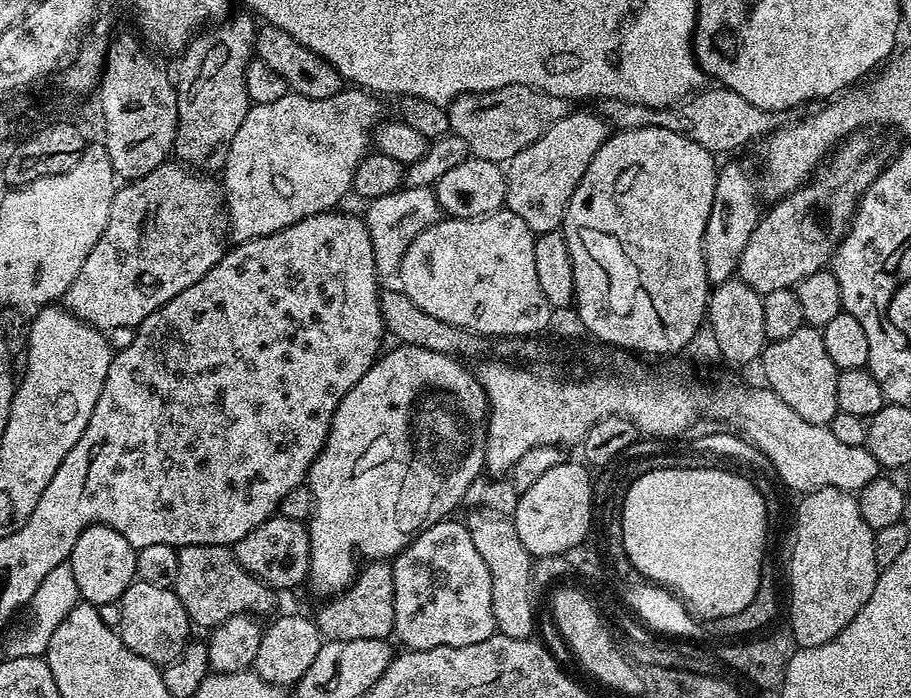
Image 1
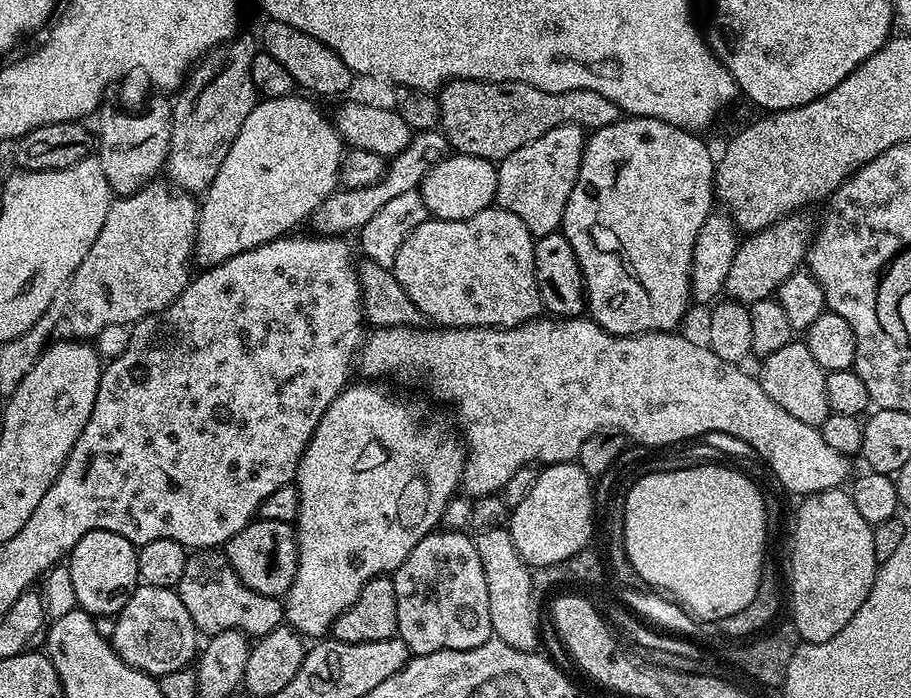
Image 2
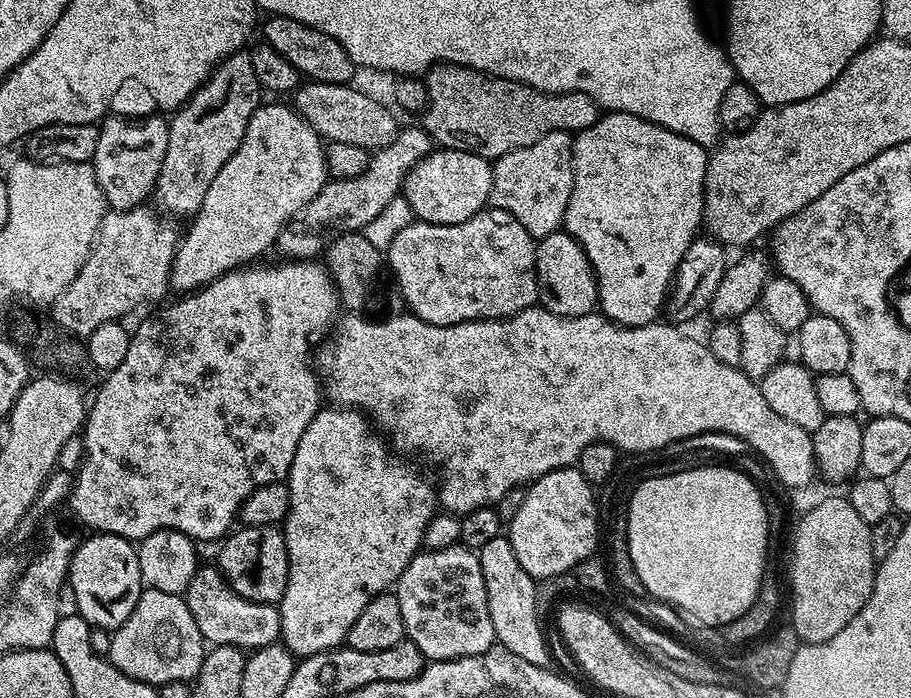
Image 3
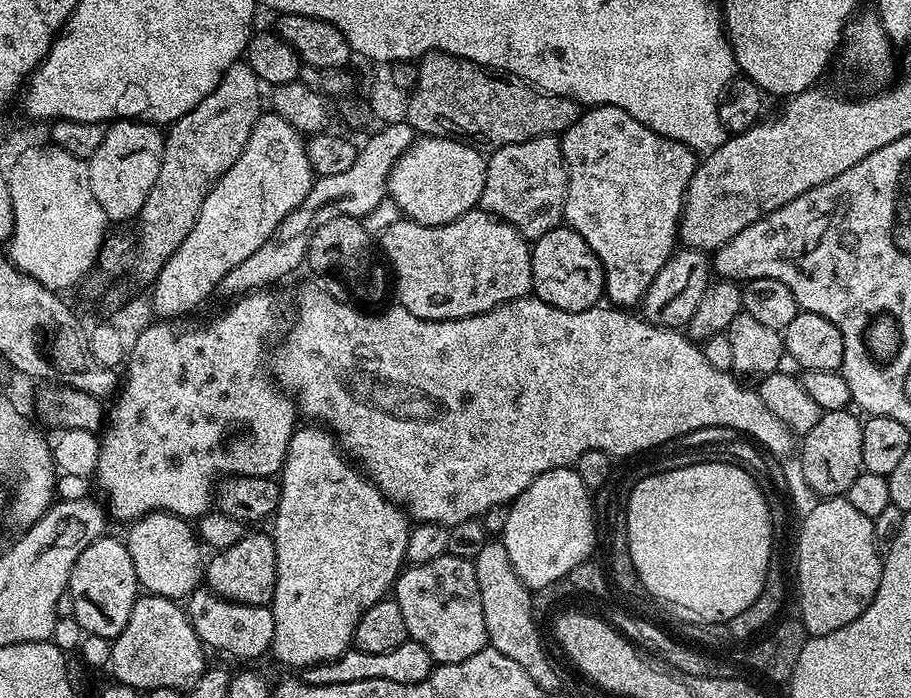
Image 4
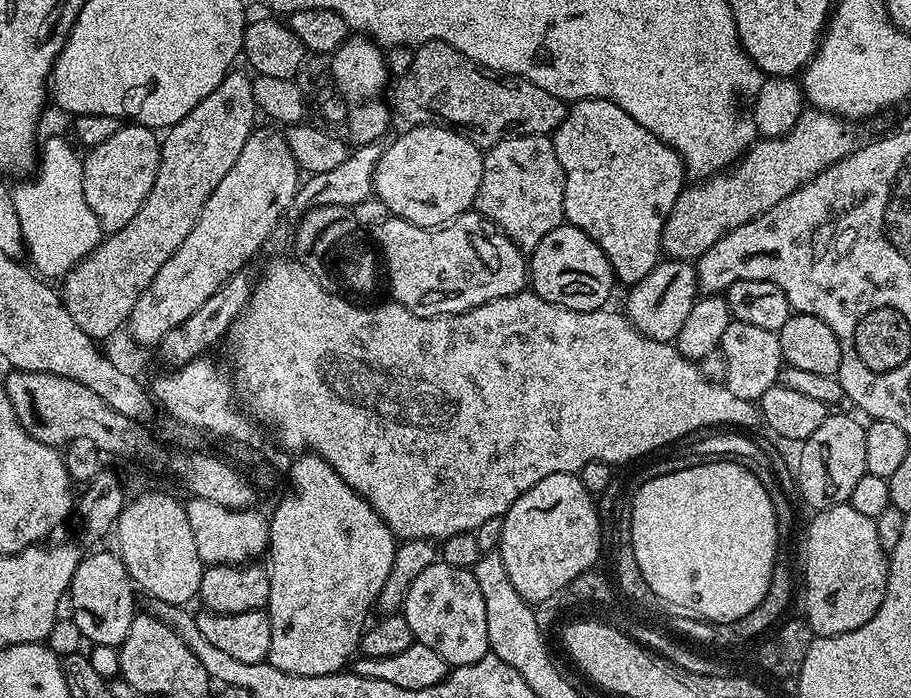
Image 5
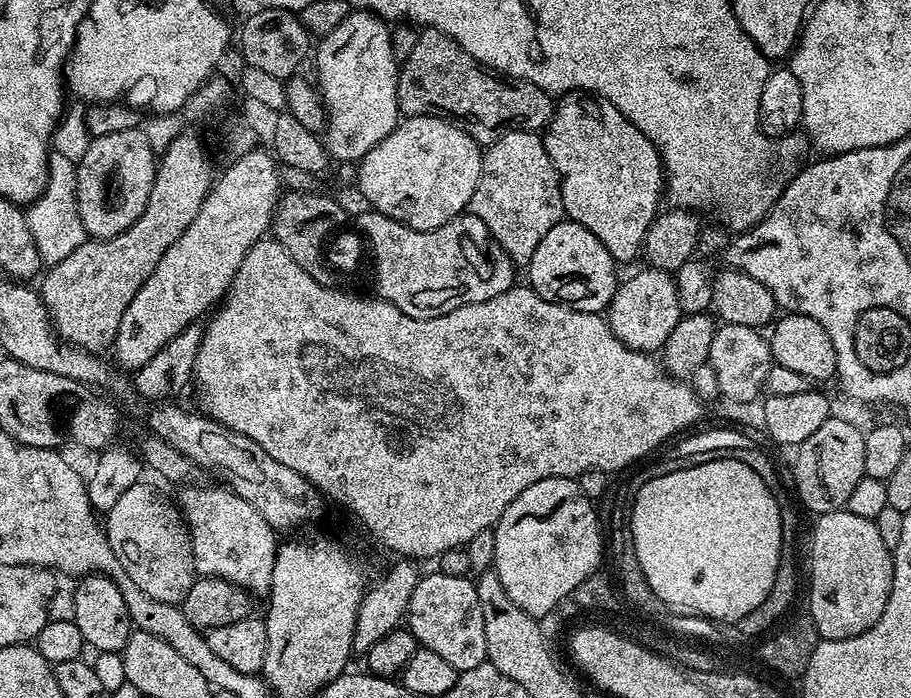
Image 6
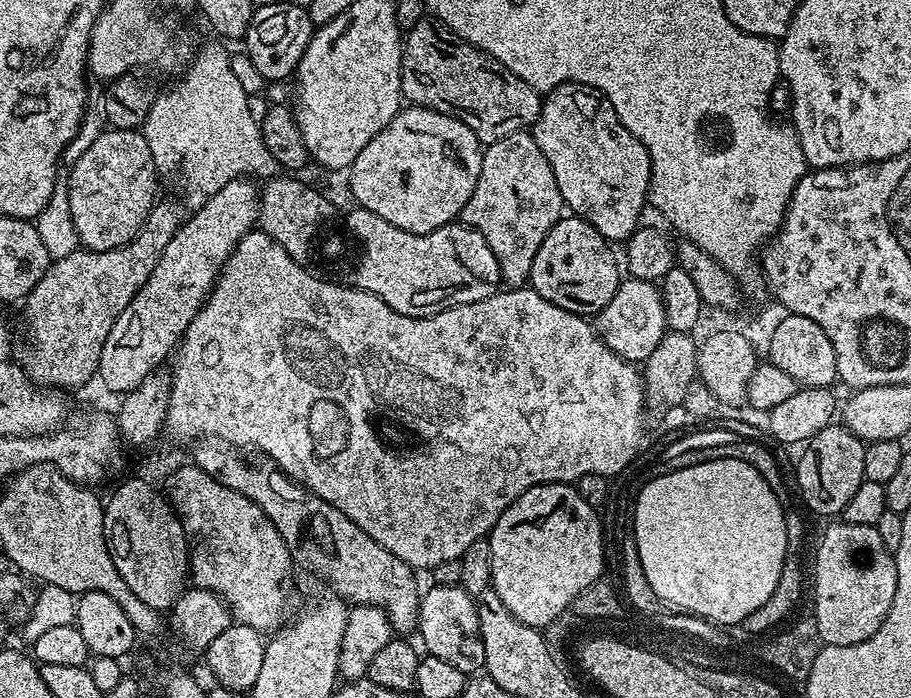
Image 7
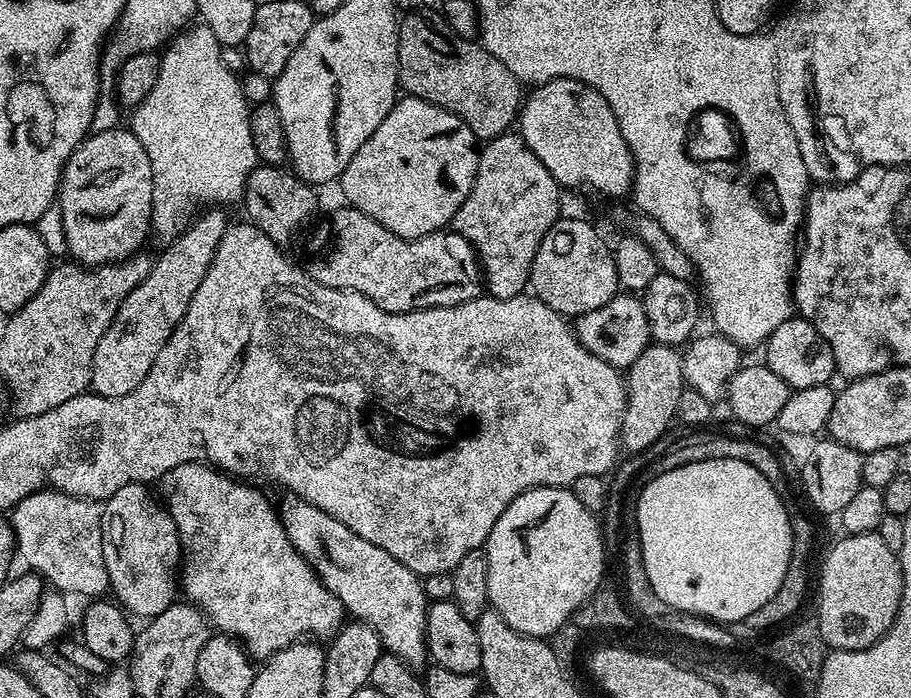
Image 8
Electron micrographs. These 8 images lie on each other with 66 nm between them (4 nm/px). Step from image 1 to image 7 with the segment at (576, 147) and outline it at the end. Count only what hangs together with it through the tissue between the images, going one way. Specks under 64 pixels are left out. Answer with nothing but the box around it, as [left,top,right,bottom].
[458,131,565,288]

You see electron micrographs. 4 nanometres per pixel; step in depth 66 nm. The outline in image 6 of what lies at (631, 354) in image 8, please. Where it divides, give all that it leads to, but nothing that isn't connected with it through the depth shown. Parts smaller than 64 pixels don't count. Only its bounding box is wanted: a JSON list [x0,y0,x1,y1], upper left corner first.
[606,267,682,354]

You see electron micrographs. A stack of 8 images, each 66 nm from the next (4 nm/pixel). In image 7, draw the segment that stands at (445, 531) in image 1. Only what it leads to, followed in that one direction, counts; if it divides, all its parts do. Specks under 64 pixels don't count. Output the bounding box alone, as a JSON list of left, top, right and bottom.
[416,586,486,674]

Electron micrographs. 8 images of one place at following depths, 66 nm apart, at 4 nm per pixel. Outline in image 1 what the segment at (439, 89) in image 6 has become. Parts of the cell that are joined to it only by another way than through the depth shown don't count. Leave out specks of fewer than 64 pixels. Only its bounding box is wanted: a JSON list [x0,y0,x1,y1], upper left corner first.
[447,84,806,165]

